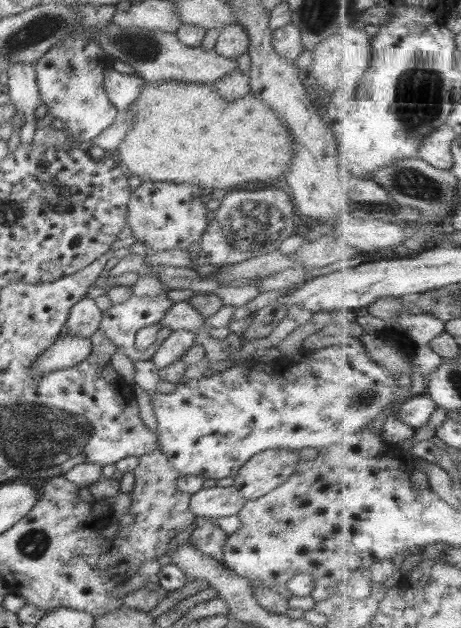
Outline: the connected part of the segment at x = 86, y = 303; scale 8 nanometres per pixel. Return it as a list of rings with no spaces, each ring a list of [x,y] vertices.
[[[83,296],[71,306],[64,323],[67,334],[89,338],[98,329],[102,312],[93,300]]]

